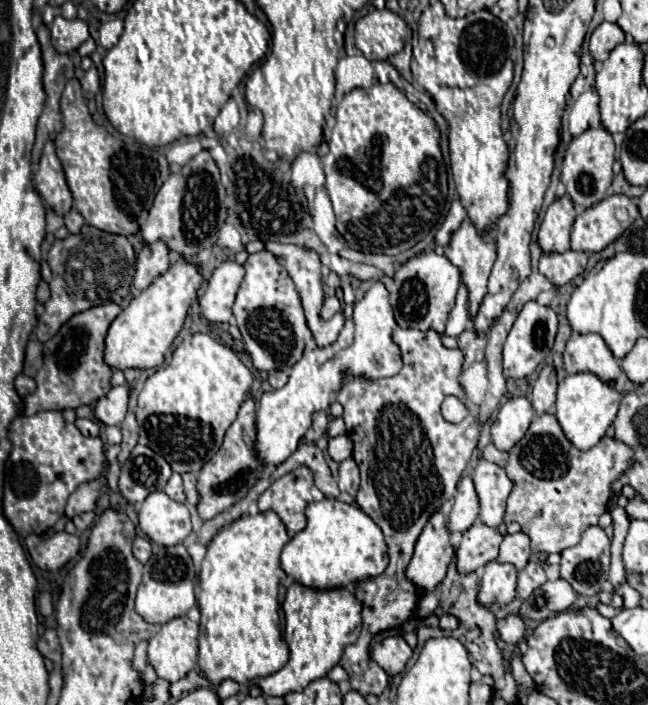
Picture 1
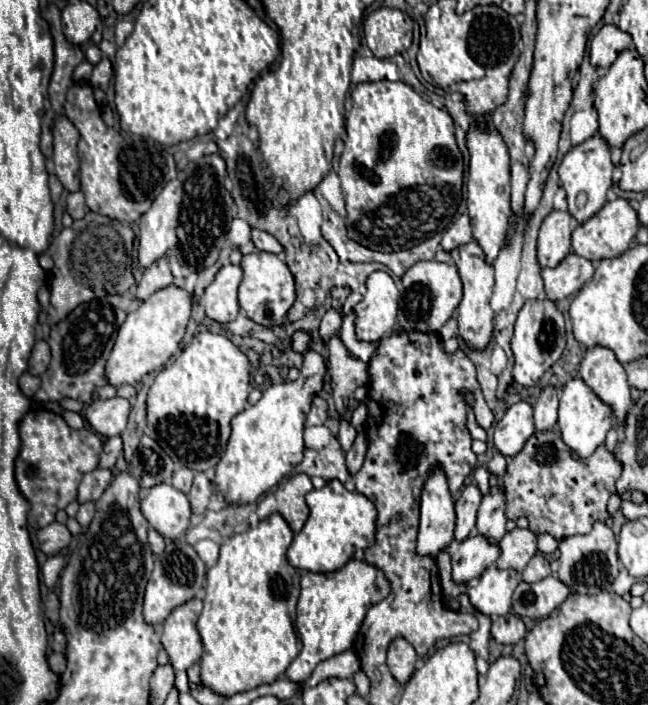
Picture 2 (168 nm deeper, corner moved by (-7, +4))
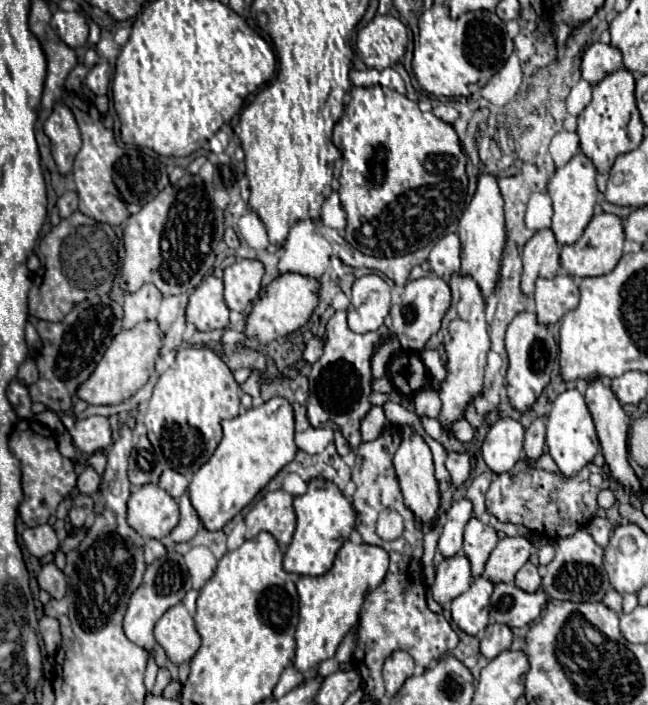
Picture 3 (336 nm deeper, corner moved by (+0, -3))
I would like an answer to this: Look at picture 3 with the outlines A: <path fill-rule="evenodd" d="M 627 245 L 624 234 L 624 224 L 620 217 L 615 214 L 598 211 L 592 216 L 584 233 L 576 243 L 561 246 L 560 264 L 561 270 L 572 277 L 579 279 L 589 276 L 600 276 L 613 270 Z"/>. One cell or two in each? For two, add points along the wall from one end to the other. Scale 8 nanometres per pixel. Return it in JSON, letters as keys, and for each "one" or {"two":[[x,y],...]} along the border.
{"A":"one"}

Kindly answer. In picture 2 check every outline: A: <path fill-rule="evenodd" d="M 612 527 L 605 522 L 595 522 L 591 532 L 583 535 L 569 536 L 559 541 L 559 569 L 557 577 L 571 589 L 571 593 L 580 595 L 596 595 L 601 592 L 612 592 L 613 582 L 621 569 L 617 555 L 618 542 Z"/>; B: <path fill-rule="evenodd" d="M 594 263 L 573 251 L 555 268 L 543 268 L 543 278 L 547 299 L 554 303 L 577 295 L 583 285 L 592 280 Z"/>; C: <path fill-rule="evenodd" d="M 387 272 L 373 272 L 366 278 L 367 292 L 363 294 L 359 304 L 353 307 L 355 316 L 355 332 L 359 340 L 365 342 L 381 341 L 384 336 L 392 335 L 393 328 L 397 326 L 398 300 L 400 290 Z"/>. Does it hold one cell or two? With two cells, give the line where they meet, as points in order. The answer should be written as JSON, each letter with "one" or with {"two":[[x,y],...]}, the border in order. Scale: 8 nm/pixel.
{"A":"one","B":"one","C":"one"}

